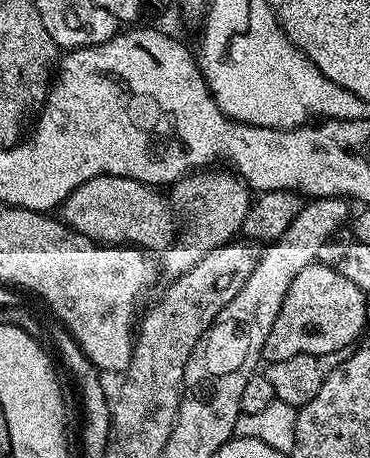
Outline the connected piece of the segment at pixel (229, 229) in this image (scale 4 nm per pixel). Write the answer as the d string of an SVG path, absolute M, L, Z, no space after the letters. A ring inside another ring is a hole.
M191 171L172 186L172 197L177 208L186 216L186 230L160 253L160 265L170 275L182 274L210 251L235 240L242 232L242 224L252 204L252 190L241 177L214 171ZM182 208L182 209L181 209ZM162 257L162 261L161 261ZM163 265L163 266L162 266Z

